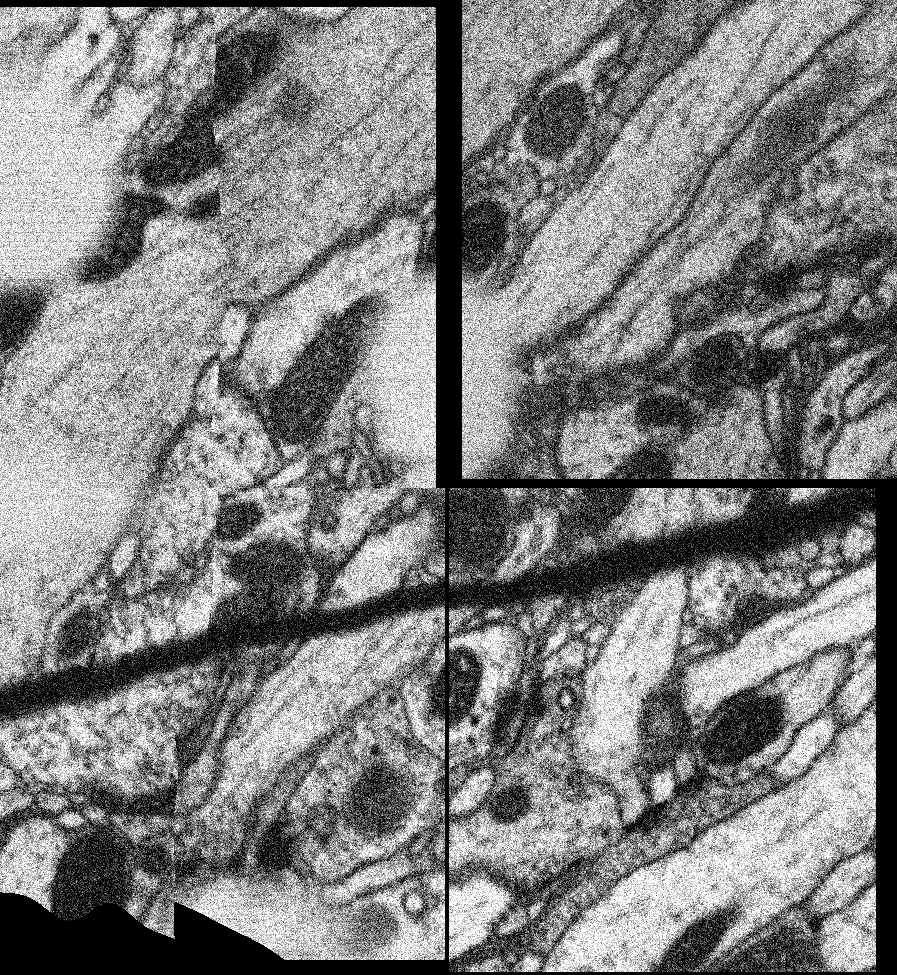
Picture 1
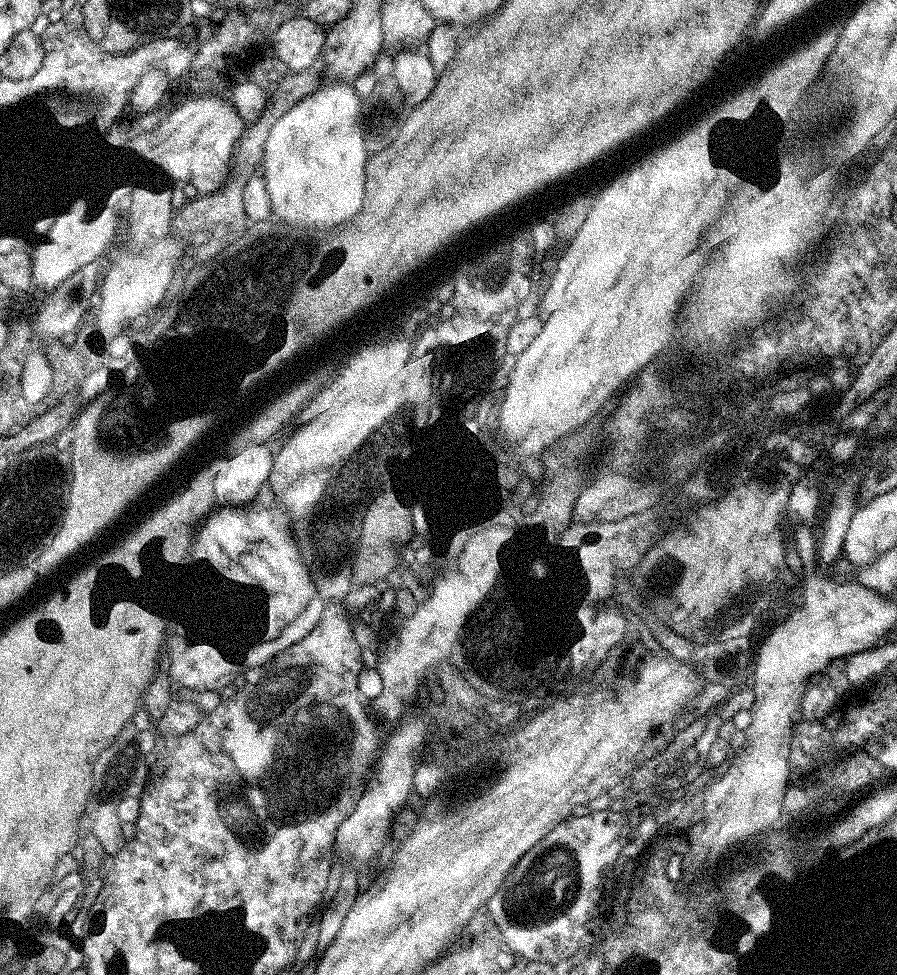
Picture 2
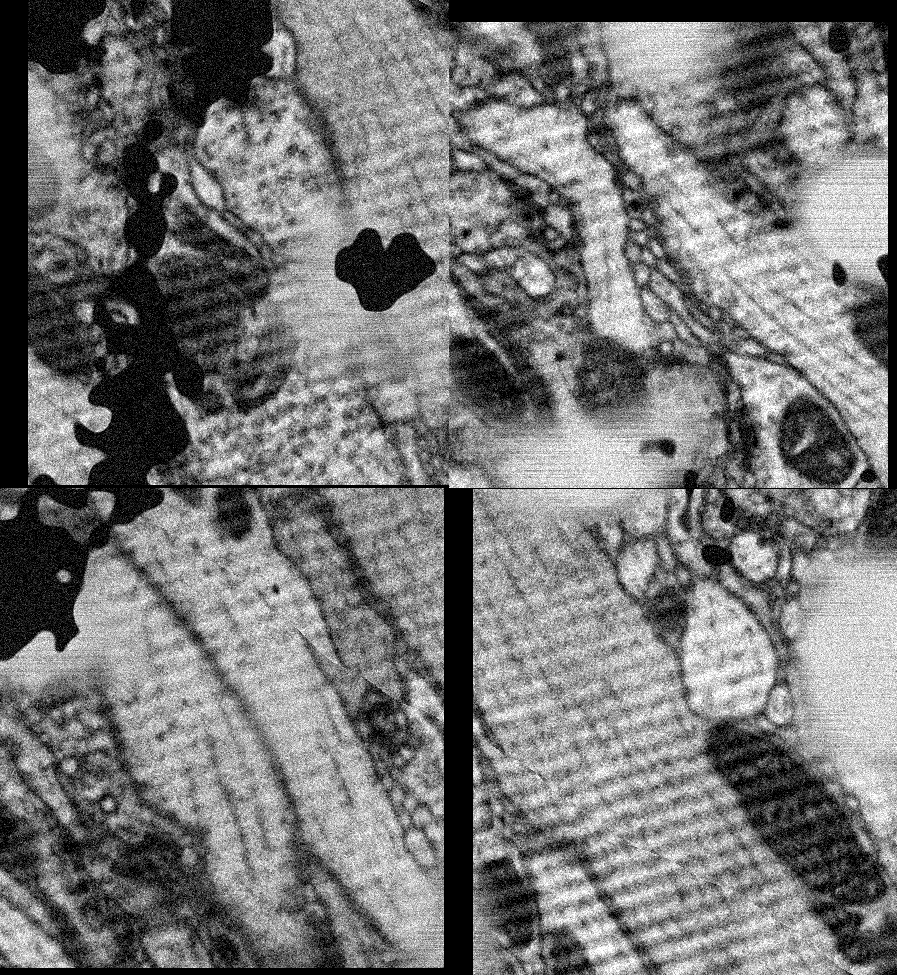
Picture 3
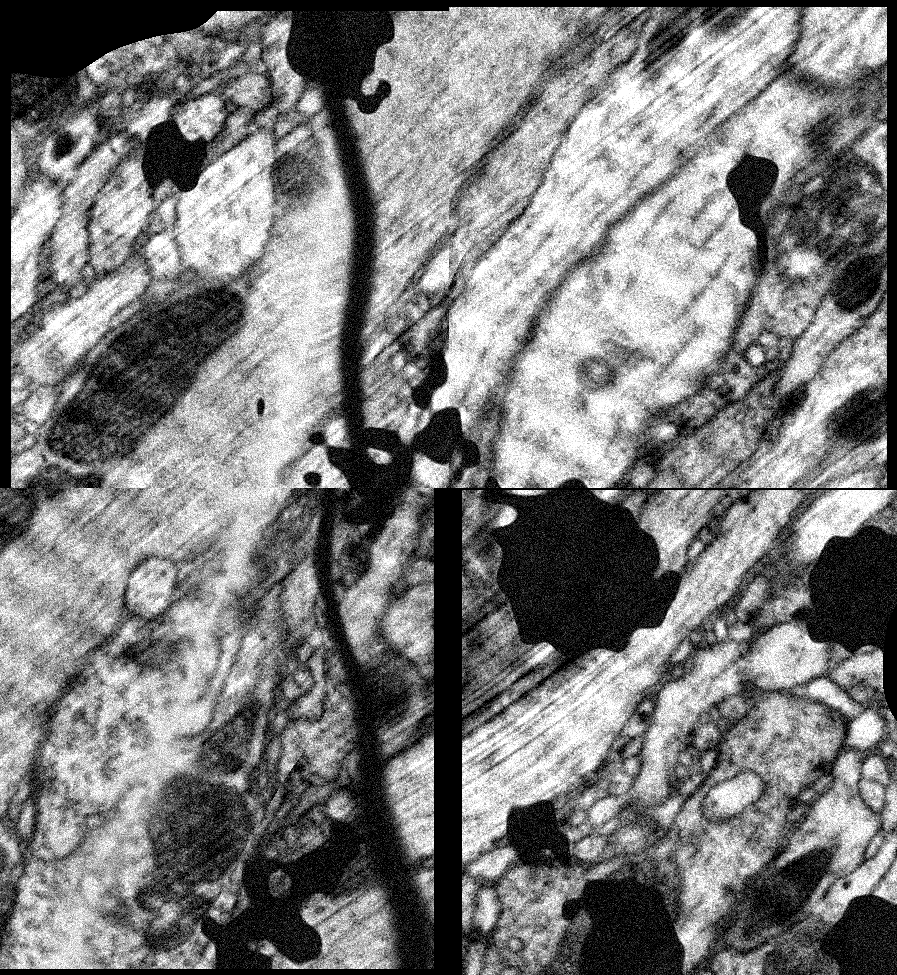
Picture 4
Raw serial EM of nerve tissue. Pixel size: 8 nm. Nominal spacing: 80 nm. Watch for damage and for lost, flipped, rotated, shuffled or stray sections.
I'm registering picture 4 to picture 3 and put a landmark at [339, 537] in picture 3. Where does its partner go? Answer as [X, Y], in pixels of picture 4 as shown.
[529, 119]

